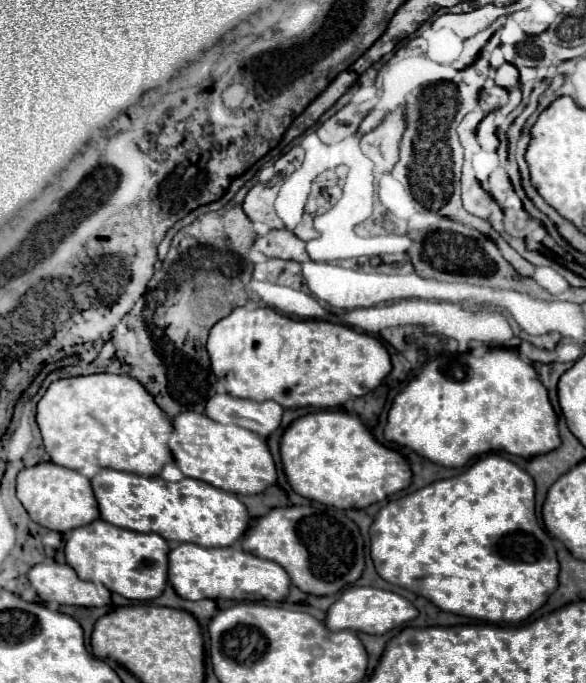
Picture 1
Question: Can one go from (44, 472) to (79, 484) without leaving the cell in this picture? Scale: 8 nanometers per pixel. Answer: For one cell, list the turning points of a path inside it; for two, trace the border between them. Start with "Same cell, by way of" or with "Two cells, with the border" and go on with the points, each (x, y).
Same cell, by way of (50, 468)

